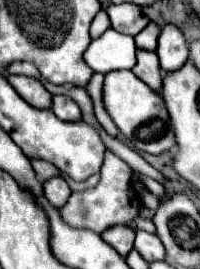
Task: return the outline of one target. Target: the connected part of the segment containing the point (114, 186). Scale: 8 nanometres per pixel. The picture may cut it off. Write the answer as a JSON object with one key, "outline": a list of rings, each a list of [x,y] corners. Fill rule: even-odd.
{"outline":[[[110,150],[106,152],[106,158],[104,158],[104,170],[102,170],[100,184],[96,188],[84,190],[84,192],[72,192],[70,200],[66,202],[64,208],[60,208],[60,212],[70,226],[90,228],[96,234],[102,234],[106,228],[112,228],[118,224],[130,226],[134,230],[148,230],[148,232],[156,230],[152,220],[144,220],[138,214],[140,196],[132,186],[132,168],[124,160],[120,160],[116,154],[112,154]]]}

